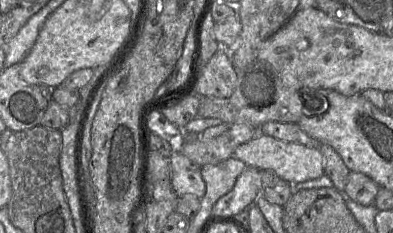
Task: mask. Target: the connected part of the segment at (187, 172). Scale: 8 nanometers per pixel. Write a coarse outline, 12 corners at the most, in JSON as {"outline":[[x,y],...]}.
{"outline":[[176,147],[170,182],[178,196],[201,199],[206,192],[201,167]]}

